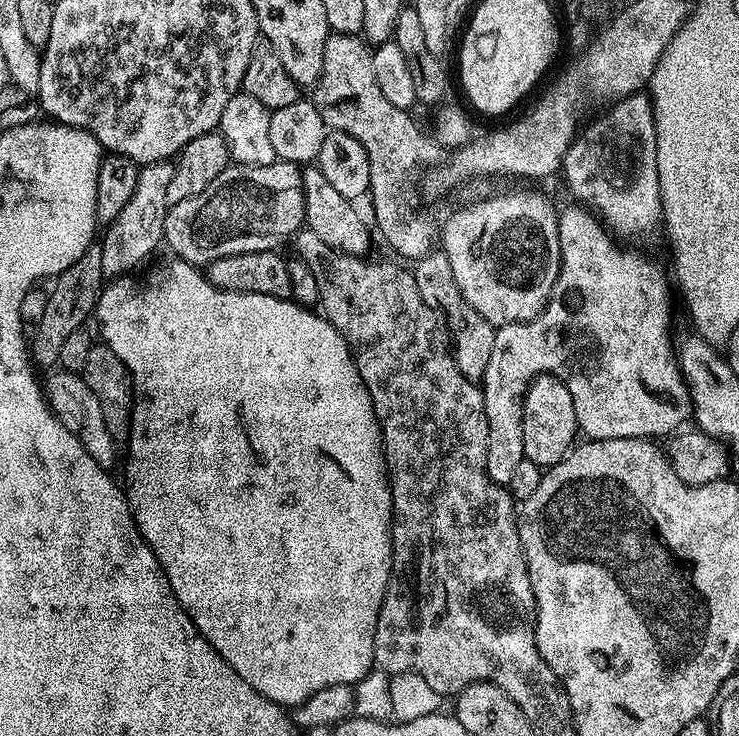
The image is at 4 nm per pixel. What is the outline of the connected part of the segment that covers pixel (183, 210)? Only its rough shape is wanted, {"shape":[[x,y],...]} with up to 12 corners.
{"shape":[[233,163],[169,207],[163,243],[206,266],[305,224],[297,165]]}

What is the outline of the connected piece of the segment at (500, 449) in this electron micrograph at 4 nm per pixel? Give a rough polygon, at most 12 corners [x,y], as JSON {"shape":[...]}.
{"shape":[[558,212],[560,272],[499,325],[486,470],[524,459],[535,376],[588,440],[690,416],[663,270],[596,213]]}

